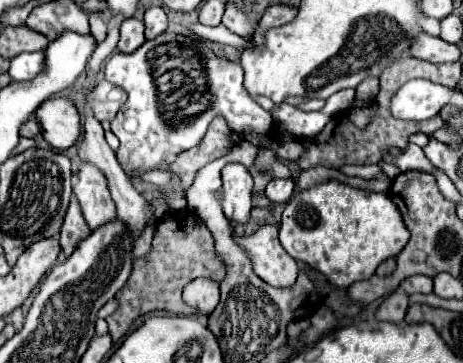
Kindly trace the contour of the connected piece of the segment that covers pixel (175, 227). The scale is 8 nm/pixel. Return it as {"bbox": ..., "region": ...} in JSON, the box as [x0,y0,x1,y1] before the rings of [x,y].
{"bbox":[107,208,227,342],"region":[[[185,208],[181,212],[167,212],[157,222],[151,260],[135,262],[135,264],[137,266],[133,268],[131,280],[127,280],[127,284],[115,296],[115,300],[119,302],[119,308],[107,318],[109,334],[113,336],[115,342],[127,334],[135,318],[153,310],[167,310],[179,316],[191,316],[191,314],[197,316],[199,312],[181,300],[183,286],[195,280],[197,276],[205,276],[218,283],[227,276],[225,264],[223,260],[219,260],[215,252],[213,234],[191,208]]]}

